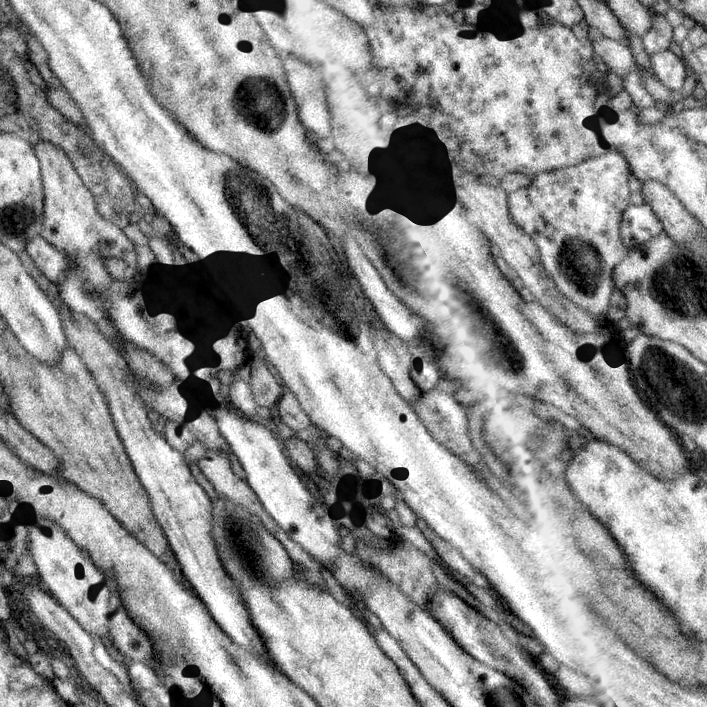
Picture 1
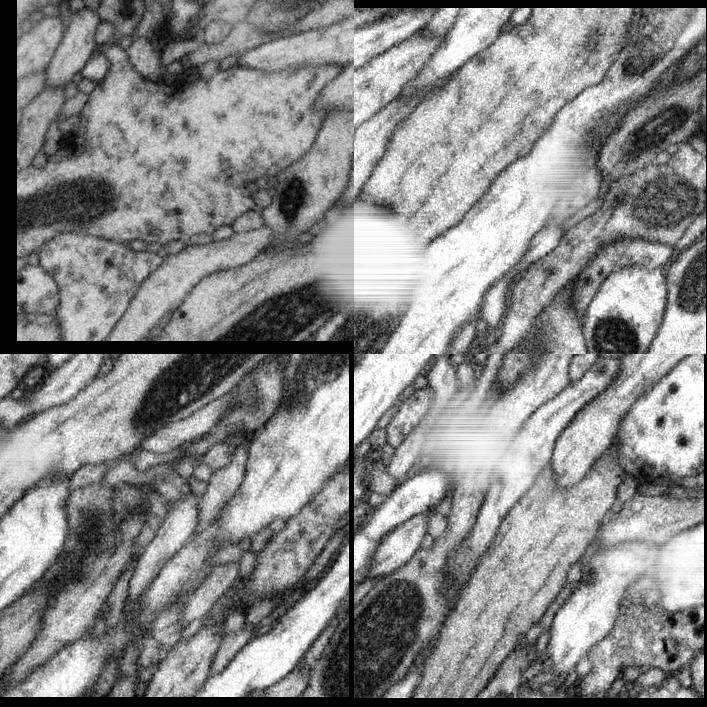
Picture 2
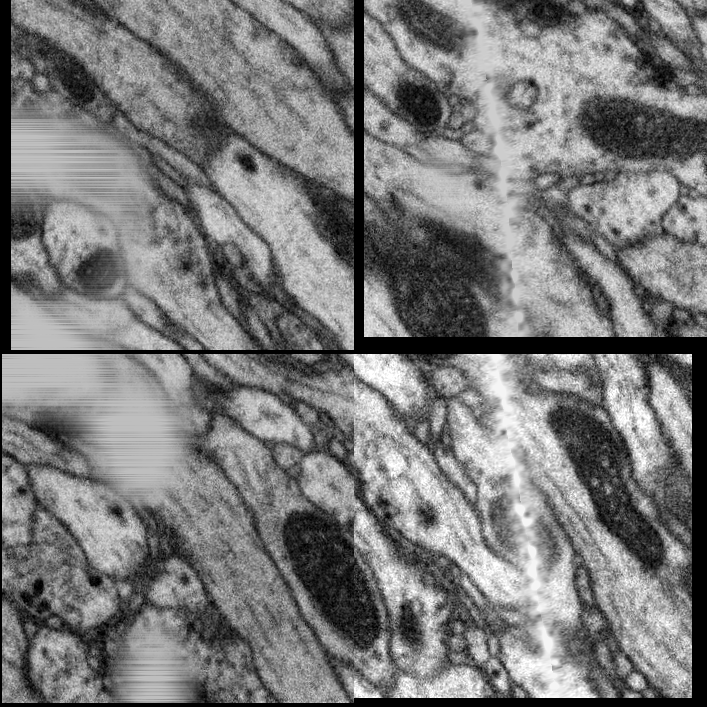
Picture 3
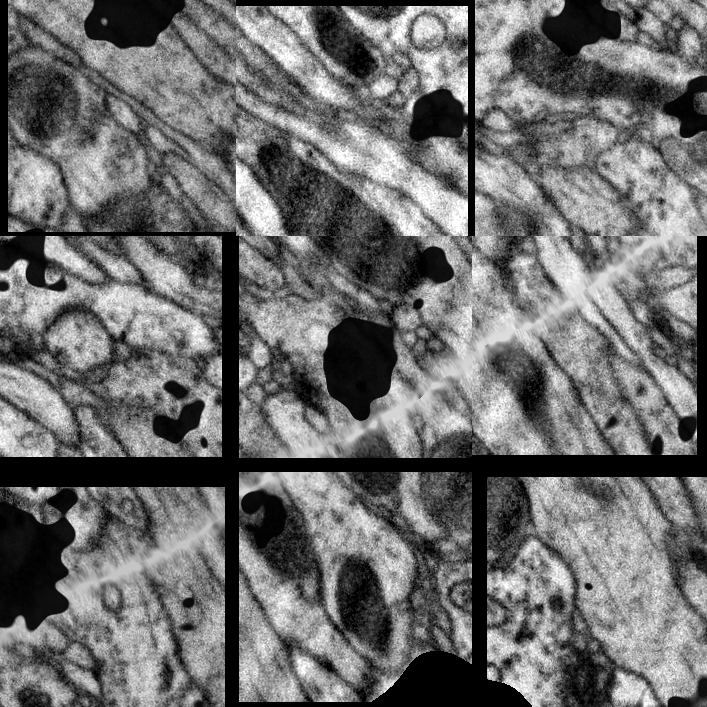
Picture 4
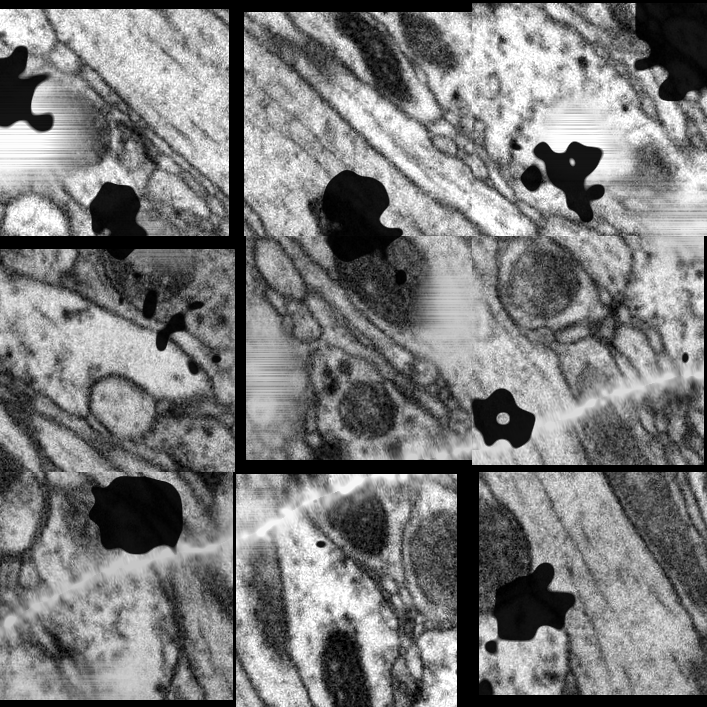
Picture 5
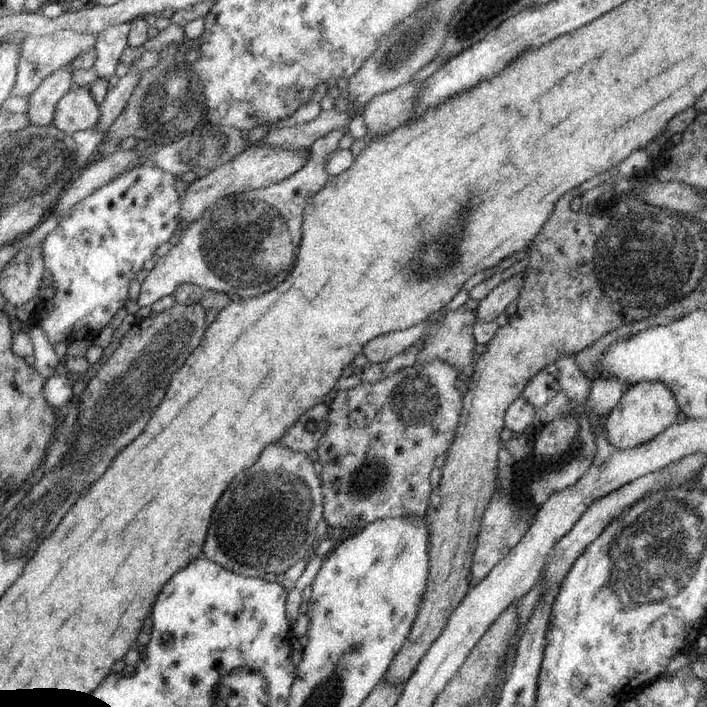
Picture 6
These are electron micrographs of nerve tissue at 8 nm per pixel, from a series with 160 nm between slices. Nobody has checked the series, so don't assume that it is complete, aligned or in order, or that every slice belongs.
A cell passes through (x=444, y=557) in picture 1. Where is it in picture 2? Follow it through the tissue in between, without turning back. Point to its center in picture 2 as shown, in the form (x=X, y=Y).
(x=222, y=577)

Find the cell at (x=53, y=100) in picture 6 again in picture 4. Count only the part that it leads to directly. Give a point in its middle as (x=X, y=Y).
(x=683, y=6)

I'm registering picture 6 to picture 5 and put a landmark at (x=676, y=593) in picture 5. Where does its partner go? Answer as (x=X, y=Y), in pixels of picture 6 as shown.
(x=61, y=525)

